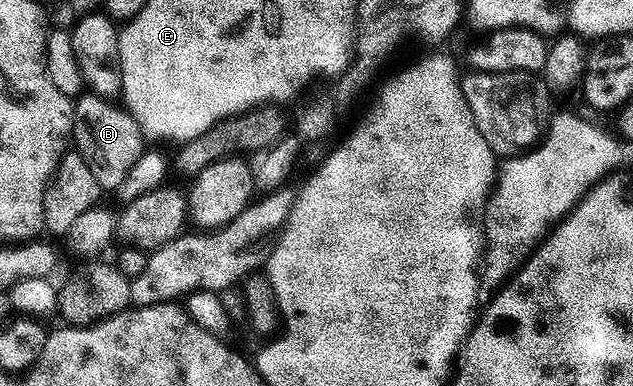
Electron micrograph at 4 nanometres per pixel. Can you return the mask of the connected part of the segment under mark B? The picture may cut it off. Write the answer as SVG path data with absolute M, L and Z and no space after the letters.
M82 94L76 97L73 109L72 143L75 145L75 151L83 158L83 162L87 162L87 166L91 166L91 174L95 174L95 182L99 182L102 190L116 190L147 148L146 137L142 136L141 127L135 122L132 114L124 107L116 108L113 104L116 103L104 96Z

